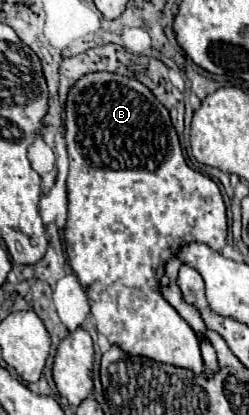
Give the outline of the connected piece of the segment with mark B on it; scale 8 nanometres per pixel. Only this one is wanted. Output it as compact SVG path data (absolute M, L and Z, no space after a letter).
M113 72L83 74L67 94L65 114L69 154L65 250L73 272L81 286L85 286L99 334L105 334L111 344L127 354L175 364L199 376L203 372L199 338L163 298L159 282L165 274L167 260L173 258L183 244L205 242L215 250L225 246L227 216L219 186L187 166L167 108L137 78Z

